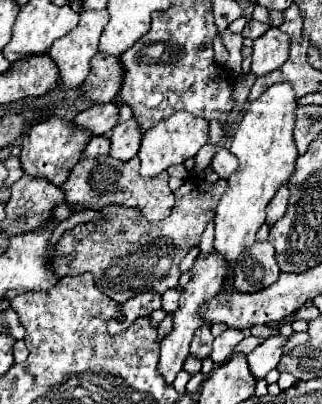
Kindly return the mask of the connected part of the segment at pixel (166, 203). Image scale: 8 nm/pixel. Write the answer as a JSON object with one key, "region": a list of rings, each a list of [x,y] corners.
{"region":[[[99,156],[99,158],[83,158],[69,174],[67,182],[63,184],[65,200],[73,204],[83,204],[85,208],[105,208],[111,204],[127,206],[131,200],[131,208],[137,208],[149,222],[163,220],[169,216],[173,208],[173,192],[167,186],[167,172],[161,172],[155,178],[143,180],[139,176],[139,158],[135,156],[129,162],[119,162],[111,156]]]}

